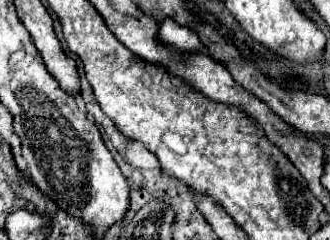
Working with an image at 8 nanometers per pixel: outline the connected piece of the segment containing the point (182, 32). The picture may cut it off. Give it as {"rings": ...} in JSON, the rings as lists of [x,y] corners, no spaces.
{"rings":[[[165,19],[159,23],[159,39],[165,43],[165,45],[171,45],[175,47],[177,51],[201,51],[205,53],[197,33],[191,29],[191,27],[185,27],[185,25],[179,25],[175,23],[173,19]]]}

